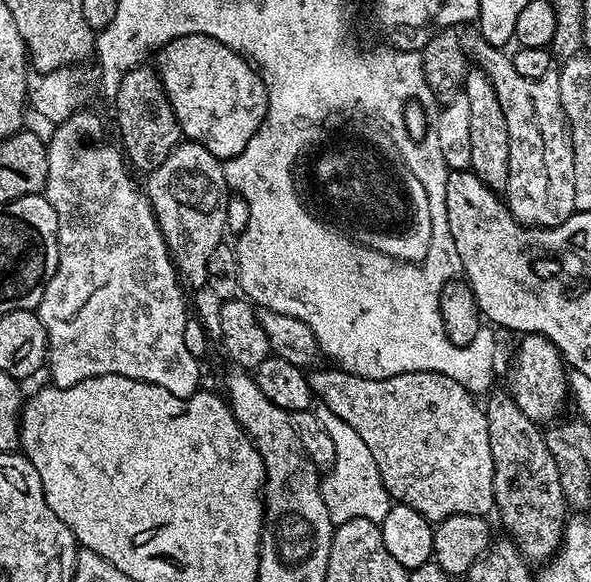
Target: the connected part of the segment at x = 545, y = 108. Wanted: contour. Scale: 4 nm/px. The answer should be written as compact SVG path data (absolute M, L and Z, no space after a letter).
M469 28L461 34L461 43L472 65L481 70L491 80L495 96L503 108L503 117L507 120L507 137L511 139L511 164L509 179L503 197L515 220L522 226L558 226L575 213L575 160L573 145L569 139L569 122L565 119L563 104L559 96L559 73L549 70L547 76L539 80L527 80L515 72L512 57L502 47L487 44L476 28Z

